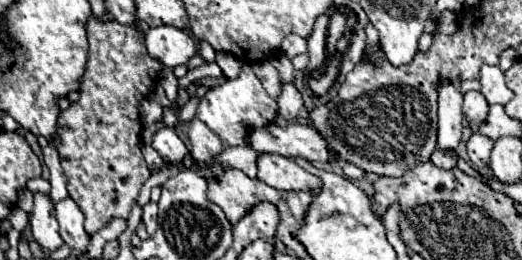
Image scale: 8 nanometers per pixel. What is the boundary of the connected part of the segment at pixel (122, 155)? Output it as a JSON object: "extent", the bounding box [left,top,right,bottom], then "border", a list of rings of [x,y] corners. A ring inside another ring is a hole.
{"extent":[52,17,162,235],"border":[[[92,17],[86,25],[90,53],[84,75],[78,81],[80,99],[60,111],[52,145],[60,155],[68,177],[68,193],[84,213],[84,229],[94,235],[112,219],[128,219],[132,203],[138,199],[150,171],[140,151],[142,123],[138,115],[140,101],[154,89],[162,63],[154,61],[142,45],[140,27],[102,23]]]}

